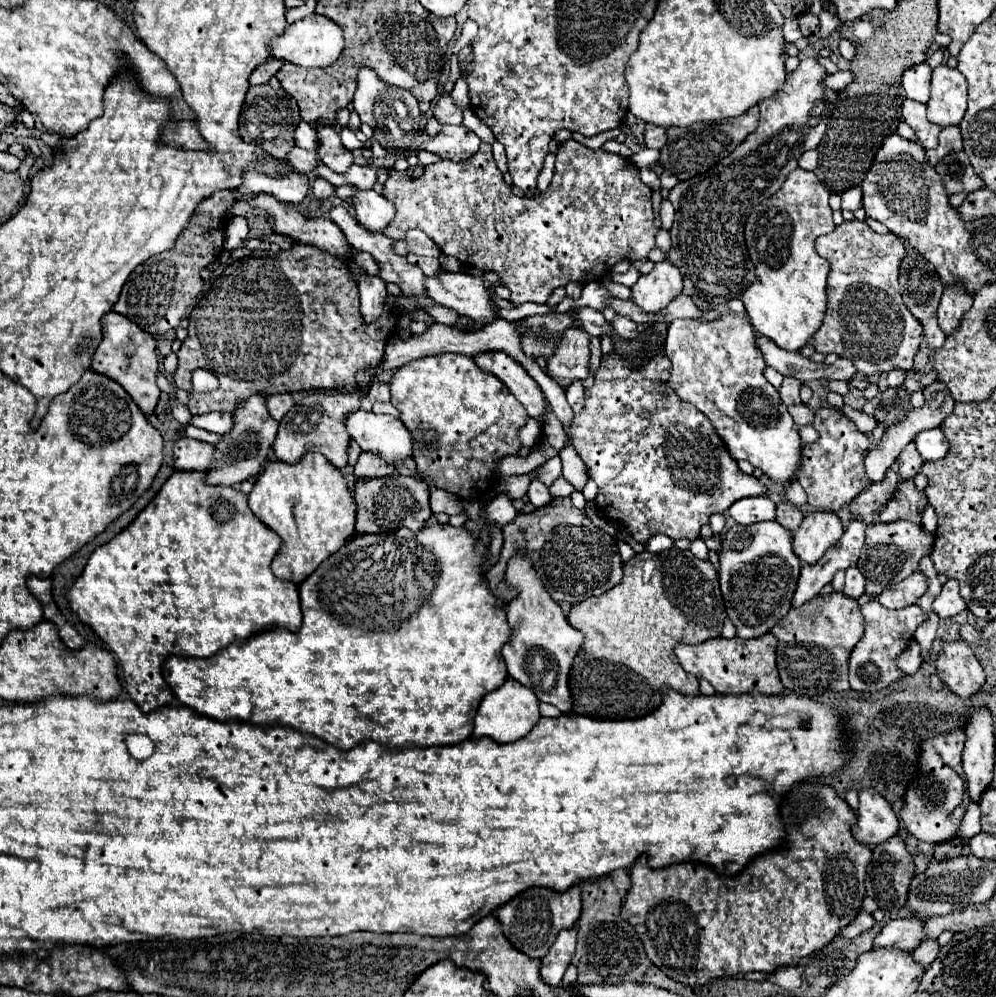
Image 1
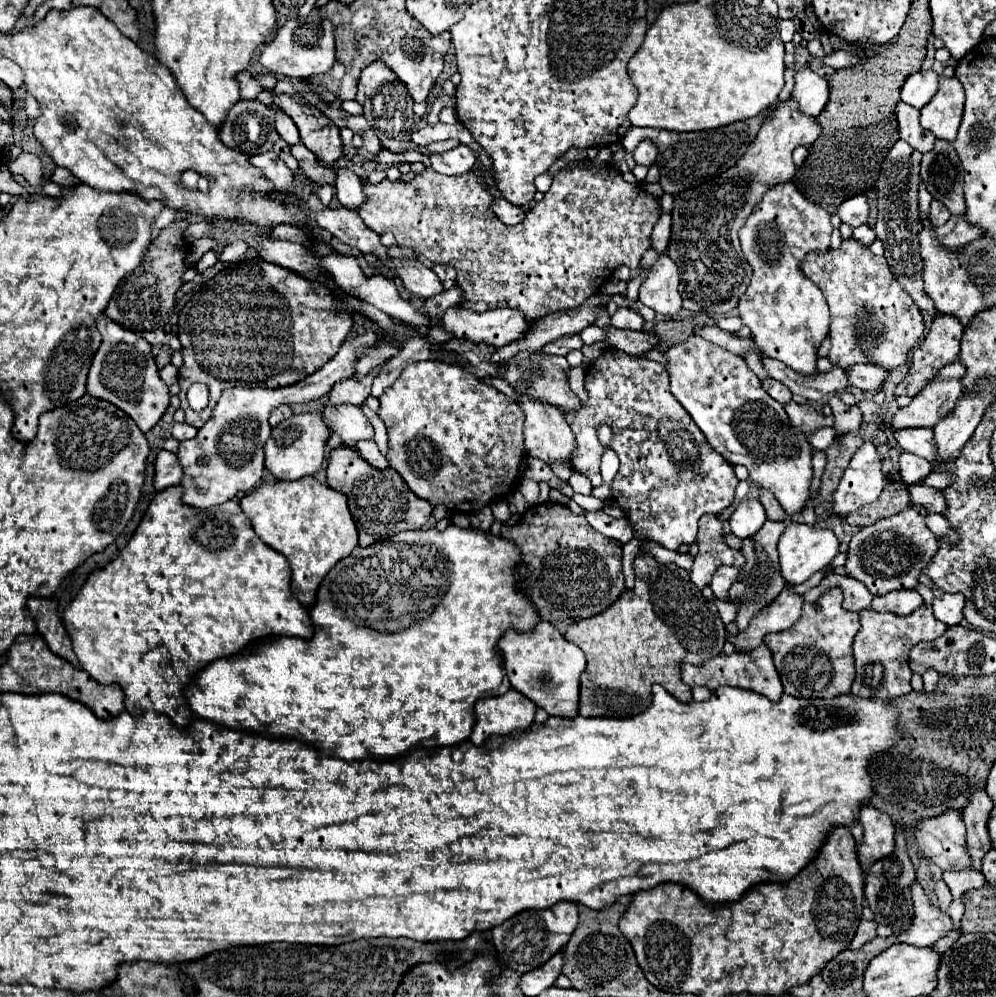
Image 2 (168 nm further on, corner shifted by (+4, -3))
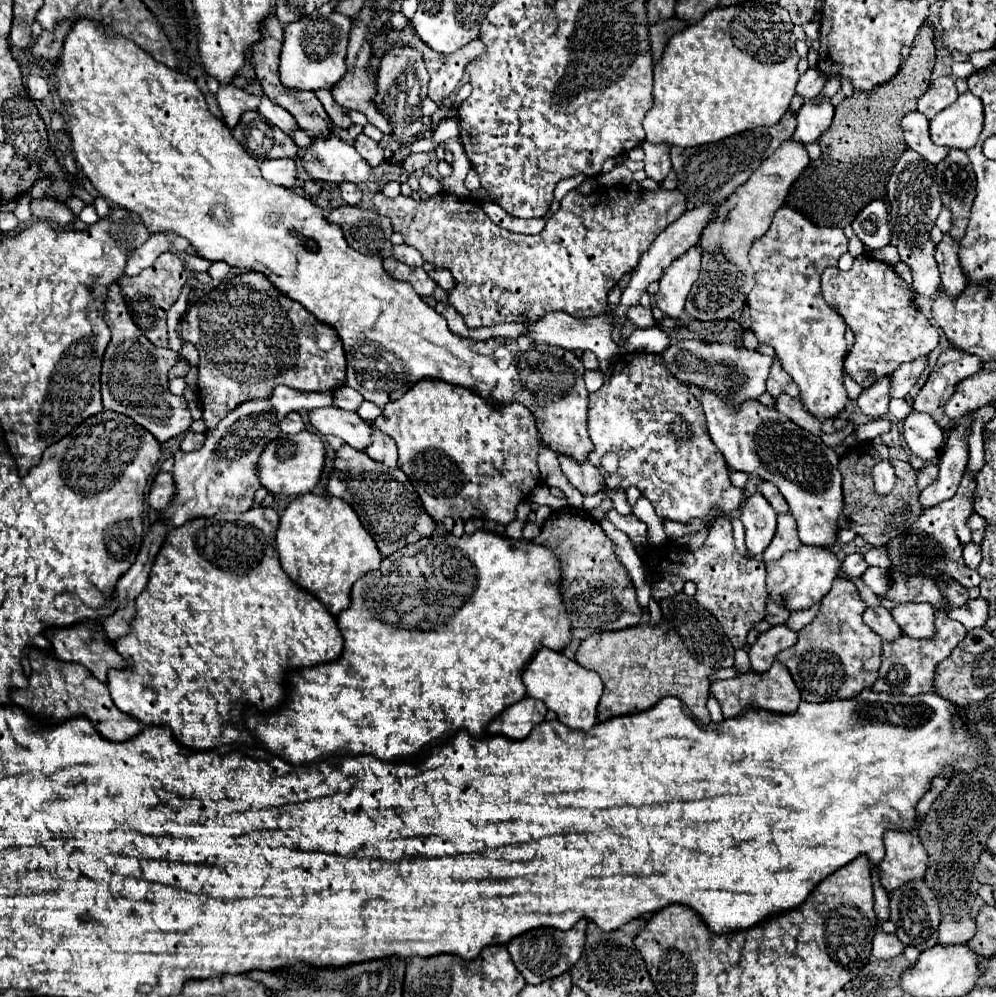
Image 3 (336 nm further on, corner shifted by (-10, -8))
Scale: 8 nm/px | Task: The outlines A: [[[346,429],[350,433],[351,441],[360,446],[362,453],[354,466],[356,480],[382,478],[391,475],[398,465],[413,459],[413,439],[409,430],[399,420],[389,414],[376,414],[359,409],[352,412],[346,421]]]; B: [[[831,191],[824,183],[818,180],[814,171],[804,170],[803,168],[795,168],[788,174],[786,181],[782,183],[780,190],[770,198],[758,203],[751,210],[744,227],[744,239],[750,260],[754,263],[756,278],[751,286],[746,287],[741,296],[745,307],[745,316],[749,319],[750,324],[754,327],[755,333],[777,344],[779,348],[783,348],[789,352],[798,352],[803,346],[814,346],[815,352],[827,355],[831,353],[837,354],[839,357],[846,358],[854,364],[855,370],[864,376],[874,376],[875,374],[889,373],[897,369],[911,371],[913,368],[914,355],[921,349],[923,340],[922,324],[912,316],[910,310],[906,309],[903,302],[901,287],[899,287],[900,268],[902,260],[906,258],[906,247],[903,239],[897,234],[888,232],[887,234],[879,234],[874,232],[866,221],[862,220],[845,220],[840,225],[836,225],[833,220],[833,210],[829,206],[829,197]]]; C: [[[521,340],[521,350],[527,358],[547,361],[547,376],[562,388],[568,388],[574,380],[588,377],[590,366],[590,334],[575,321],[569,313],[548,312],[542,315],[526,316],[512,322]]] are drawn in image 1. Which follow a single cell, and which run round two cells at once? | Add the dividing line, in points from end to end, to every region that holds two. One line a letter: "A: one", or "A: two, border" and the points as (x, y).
A: two, border (362, 451), (375, 453), (392, 470)
B: two, border (837, 225), (814, 242), (814, 249), (828, 263), (828, 273), (823, 318), (808, 343)
C: two, border (578, 326), (570, 325), (563, 332), (560, 343), (547, 361)

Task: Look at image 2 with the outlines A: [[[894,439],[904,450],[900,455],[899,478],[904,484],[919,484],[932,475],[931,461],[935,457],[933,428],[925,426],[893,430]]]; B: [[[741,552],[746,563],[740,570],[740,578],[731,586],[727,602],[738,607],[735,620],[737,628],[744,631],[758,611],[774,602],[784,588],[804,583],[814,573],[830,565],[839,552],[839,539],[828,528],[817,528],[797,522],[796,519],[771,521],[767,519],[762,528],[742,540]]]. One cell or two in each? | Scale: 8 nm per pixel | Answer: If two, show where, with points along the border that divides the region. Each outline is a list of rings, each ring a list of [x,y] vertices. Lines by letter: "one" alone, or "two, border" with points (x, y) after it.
A: two, border (904, 451), (911, 452), (930, 462)
B: two, border (787, 522), (776, 544), (779, 573), (786, 586)

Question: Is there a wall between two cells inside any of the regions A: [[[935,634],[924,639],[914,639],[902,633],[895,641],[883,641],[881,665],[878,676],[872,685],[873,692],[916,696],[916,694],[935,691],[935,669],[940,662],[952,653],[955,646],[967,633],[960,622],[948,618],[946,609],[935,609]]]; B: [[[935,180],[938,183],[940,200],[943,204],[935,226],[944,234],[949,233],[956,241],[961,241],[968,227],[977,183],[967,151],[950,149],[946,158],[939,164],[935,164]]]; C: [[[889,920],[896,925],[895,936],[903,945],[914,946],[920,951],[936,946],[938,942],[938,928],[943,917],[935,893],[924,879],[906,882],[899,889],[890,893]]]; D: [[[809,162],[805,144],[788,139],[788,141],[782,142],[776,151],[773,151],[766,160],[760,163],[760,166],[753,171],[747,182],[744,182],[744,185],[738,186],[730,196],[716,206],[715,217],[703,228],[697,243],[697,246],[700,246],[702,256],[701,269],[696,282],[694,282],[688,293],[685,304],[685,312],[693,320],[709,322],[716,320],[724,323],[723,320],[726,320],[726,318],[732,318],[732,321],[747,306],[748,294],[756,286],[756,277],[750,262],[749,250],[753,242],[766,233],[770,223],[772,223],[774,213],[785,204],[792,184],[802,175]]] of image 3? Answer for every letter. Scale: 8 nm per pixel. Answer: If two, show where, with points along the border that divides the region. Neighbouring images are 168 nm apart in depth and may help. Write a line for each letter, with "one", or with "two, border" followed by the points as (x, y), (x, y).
A: one
B: two, border (943, 206), (951, 212), (951, 228), (949, 232)
C: one
D: one

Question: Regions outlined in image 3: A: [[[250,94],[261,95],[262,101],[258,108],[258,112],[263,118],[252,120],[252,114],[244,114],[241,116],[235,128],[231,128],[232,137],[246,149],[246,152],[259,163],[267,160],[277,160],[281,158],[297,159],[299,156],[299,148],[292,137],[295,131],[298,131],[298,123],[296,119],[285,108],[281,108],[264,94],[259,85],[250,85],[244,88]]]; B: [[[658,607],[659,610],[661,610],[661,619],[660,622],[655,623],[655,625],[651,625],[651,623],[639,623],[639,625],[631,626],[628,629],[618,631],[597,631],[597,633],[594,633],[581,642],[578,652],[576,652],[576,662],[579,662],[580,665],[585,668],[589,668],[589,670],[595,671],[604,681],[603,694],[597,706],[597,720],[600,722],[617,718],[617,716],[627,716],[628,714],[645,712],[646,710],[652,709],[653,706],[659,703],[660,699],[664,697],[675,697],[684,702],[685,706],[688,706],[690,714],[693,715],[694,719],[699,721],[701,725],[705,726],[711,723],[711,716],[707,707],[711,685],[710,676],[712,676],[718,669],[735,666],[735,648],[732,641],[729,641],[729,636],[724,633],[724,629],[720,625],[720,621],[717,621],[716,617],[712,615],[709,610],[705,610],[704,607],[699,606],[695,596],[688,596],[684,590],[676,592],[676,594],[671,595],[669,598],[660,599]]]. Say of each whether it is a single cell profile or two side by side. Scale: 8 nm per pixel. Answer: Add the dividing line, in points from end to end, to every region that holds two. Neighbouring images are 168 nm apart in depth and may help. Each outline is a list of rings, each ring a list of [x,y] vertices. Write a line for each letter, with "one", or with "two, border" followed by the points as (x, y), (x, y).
A: two, border (263, 117), (281, 128), (291, 137)
B: one

